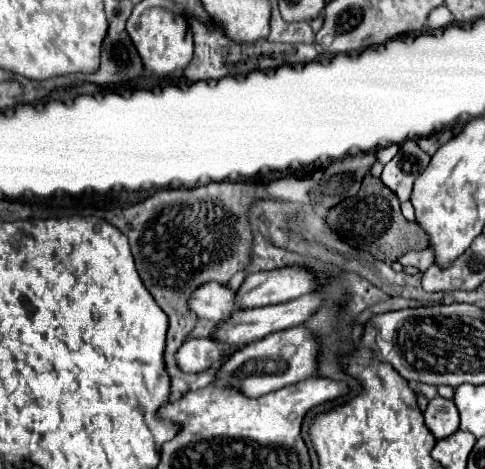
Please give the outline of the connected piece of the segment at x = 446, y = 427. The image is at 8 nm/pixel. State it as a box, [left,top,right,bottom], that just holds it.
[424,396,460,440]

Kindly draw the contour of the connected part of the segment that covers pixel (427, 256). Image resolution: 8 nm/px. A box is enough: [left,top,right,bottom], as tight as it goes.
[398,248,434,272]

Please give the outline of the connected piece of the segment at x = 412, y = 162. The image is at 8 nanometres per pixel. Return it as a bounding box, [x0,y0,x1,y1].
[382,140,430,200]

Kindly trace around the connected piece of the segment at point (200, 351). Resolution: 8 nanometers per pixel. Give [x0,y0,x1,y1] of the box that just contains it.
[178,338,222,372]

